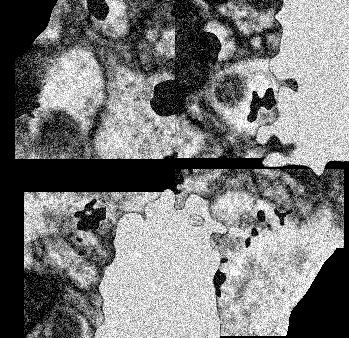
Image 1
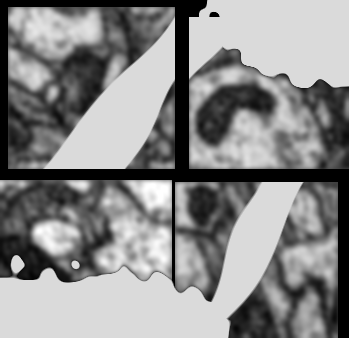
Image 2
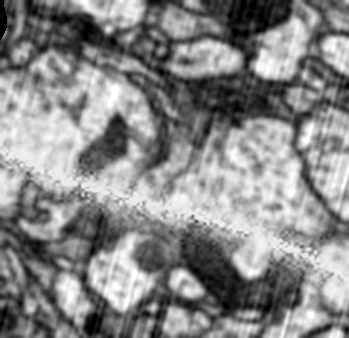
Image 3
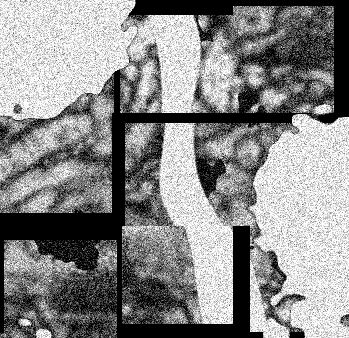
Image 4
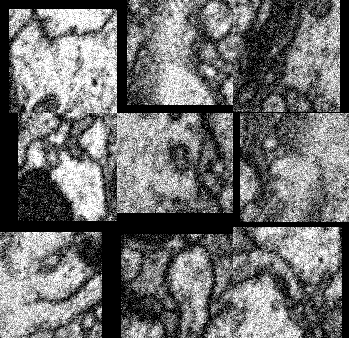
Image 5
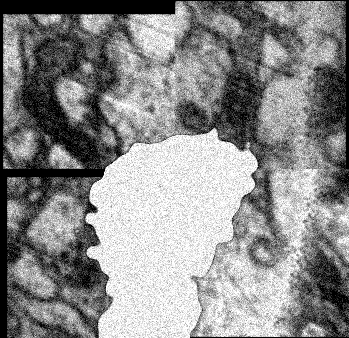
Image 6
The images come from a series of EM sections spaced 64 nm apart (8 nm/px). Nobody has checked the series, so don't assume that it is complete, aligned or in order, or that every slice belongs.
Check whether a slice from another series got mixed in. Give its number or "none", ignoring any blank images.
4

